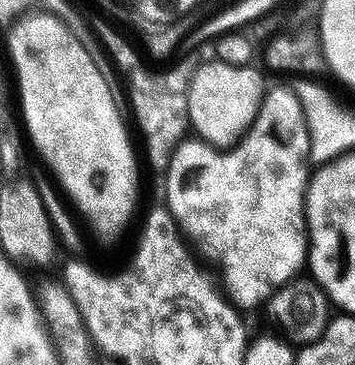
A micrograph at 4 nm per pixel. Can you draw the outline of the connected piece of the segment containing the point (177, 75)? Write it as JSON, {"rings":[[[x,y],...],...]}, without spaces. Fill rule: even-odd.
{"rings":[[[94,24],[93,30],[102,50],[111,56],[114,66],[122,74],[123,71],[127,74],[125,87],[129,92],[129,111],[130,114],[135,114],[135,123],[143,134],[143,143],[147,146],[147,159],[151,162],[152,169],[159,173],[166,172],[173,153],[189,135],[187,90],[193,73],[199,68],[200,56],[195,53],[184,55],[178,60],[180,63],[176,67],[171,67],[160,75],[154,75],[153,72],[147,71],[146,65],[139,60],[138,53],[109,24]]]}

